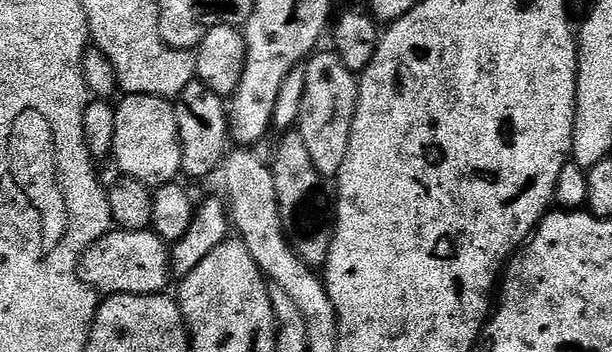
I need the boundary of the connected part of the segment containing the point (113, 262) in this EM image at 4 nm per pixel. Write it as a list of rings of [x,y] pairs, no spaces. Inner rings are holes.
[[[113,228],[103,234],[84,253],[84,283],[101,295],[133,294],[134,296],[163,293],[171,275],[171,255],[164,239],[152,229],[122,230]]]

